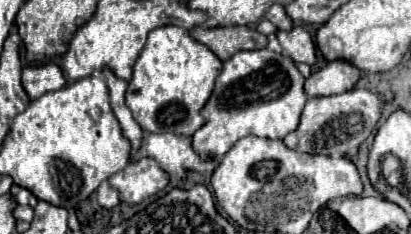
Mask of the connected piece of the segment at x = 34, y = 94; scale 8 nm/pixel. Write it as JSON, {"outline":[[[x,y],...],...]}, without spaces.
{"outline":[[[42,64],[42,66],[26,66],[22,70],[22,86],[30,100],[36,100],[38,96],[60,90],[66,84],[66,78],[62,76],[62,70],[56,64]]]}

